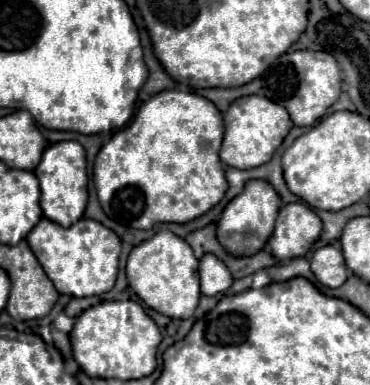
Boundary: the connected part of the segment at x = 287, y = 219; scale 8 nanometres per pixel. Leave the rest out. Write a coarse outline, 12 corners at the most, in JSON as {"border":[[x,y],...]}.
{"border":[[304,203],[280,209],[268,247],[280,261],[304,257],[322,233]]}

